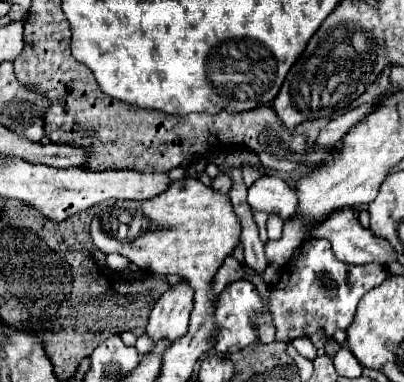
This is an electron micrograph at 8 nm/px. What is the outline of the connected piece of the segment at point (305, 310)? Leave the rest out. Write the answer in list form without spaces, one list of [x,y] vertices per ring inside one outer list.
[[[305,240],[287,264],[283,278],[269,290],[277,340],[291,342],[317,330],[323,330],[327,338],[331,338],[335,330],[347,330],[353,322],[361,296],[367,294],[373,286],[379,286],[385,278],[387,270],[385,266],[377,266],[377,262],[371,262],[369,266],[349,266],[335,258],[329,240]]]

